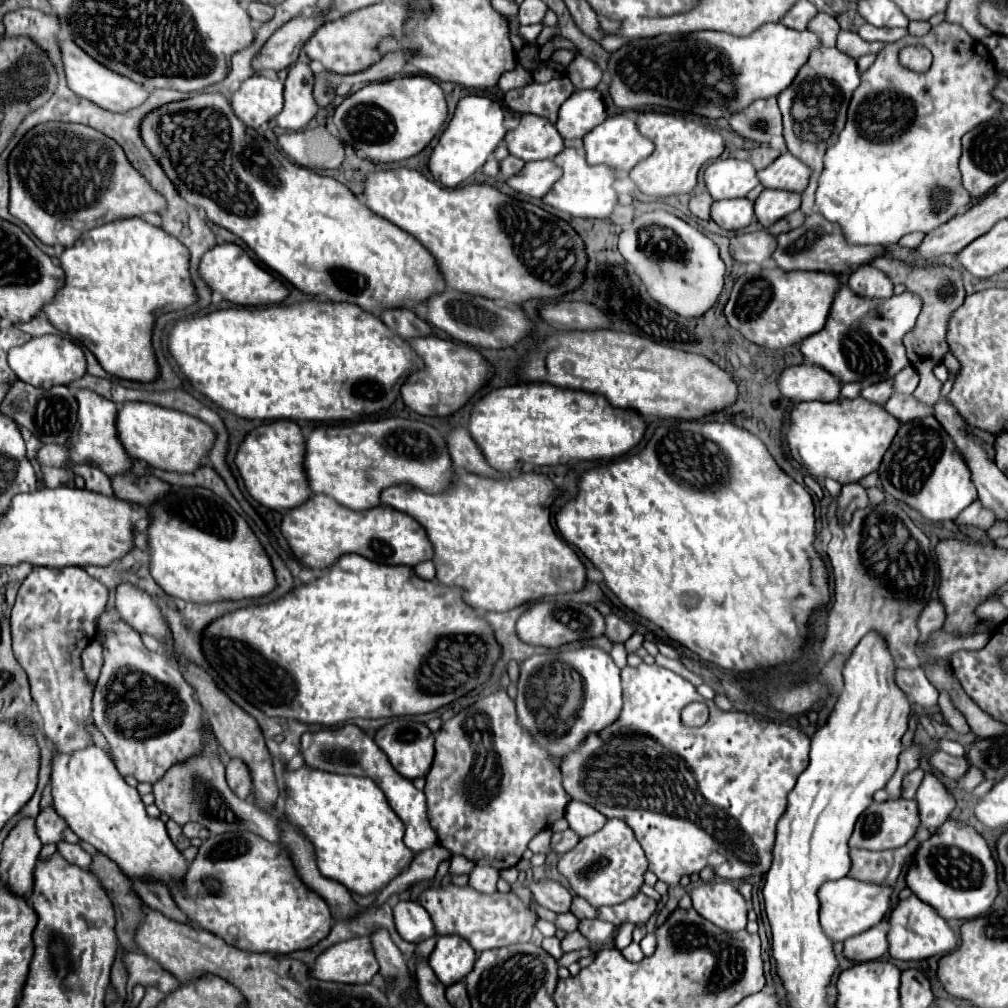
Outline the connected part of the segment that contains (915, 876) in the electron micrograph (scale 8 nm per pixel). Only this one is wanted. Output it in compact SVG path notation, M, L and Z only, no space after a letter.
M946 820L926 842L920 844L916 858L906 874L908 888L942 918L972 920L982 916L998 896L998 872L986 840L970 826Z

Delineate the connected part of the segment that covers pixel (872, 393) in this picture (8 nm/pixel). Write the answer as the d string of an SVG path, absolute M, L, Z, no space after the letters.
M882 382L882 384L872 384L868 388L862 390L860 394L862 398L866 398L868 402L874 402L874 404L886 404L886 400L892 396L892 382Z

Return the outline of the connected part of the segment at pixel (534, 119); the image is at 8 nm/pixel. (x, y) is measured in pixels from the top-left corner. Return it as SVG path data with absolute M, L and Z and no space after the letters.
M524 114L520 126L510 130L504 140L510 154L524 162L556 158L564 150L564 140L556 126L534 114Z

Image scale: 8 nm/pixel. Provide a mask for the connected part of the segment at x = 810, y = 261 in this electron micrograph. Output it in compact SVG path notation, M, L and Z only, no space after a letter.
M818 214L808 216L800 228L778 234L776 242L778 242L778 246L772 254L772 260L776 262L778 268L782 268L782 270L820 270L820 272L830 272L830 274L840 274L842 270L846 270L850 266L868 264L882 250L882 248L850 248L842 240L842 232L838 232L838 228L834 228L834 224L826 224L826 220L822 220L822 216L818 216Z

